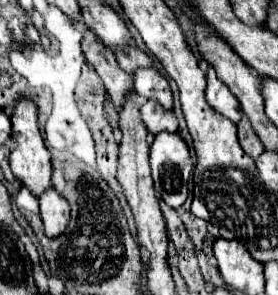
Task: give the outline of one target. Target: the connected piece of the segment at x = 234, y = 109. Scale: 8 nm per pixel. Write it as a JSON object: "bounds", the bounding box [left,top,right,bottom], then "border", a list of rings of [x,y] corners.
{"bounds":[205,67,243,125],"border":[[[209,67],[209,73],[207,73],[207,89],[205,89],[205,97],[207,97],[207,103],[211,105],[213,111],[217,111],[217,113],[223,115],[225,119],[233,121],[235,125],[243,119],[239,101],[231,95],[231,91],[225,87],[225,83],[217,81],[217,75],[213,73],[211,67]]]}

